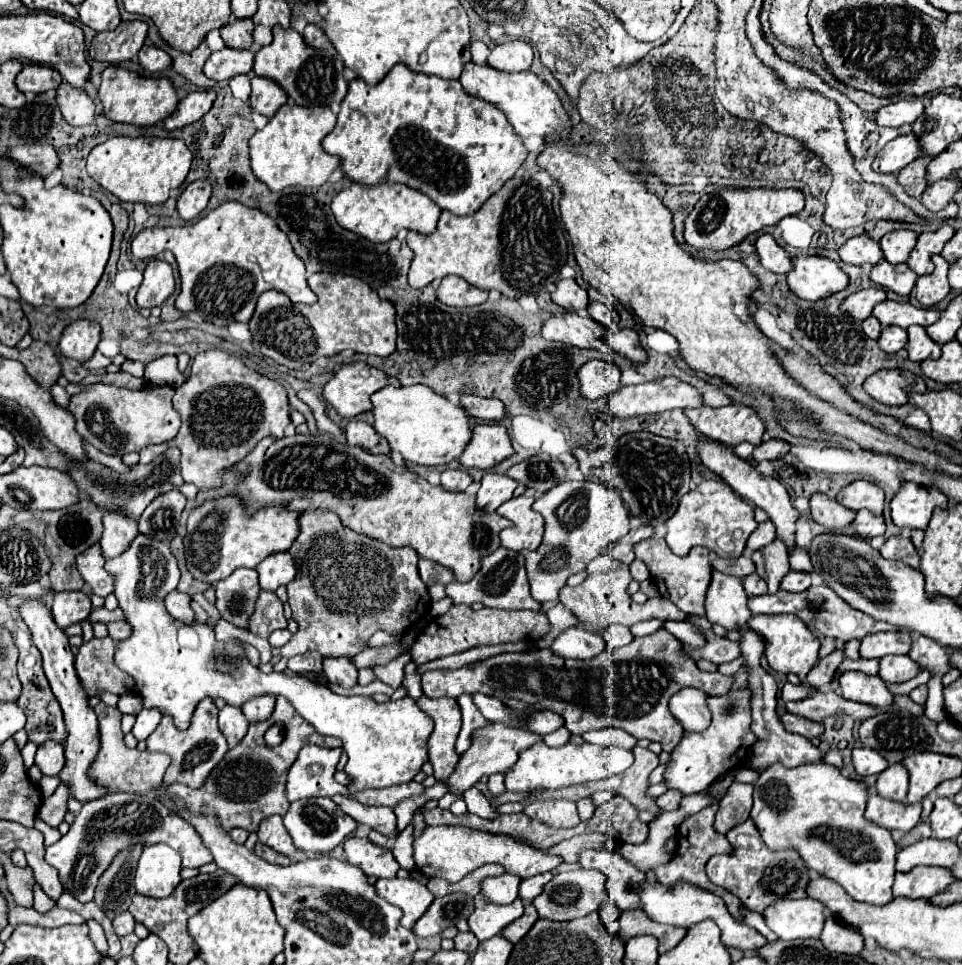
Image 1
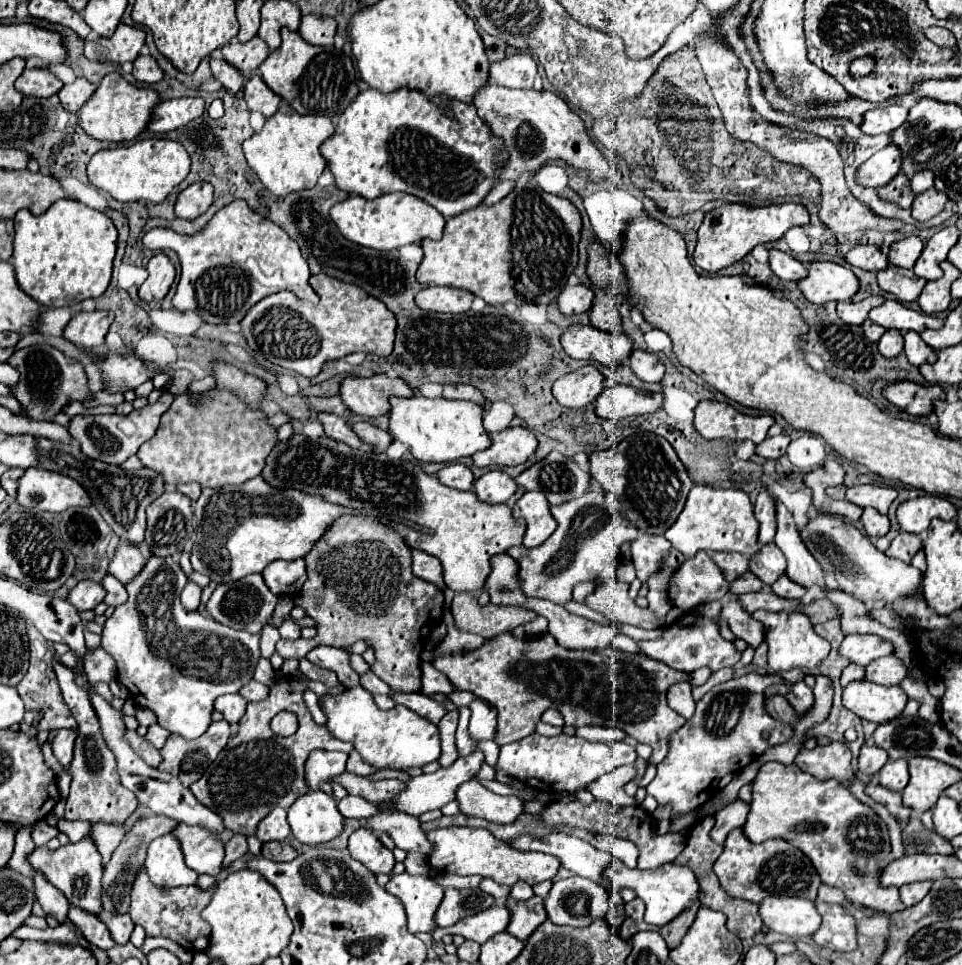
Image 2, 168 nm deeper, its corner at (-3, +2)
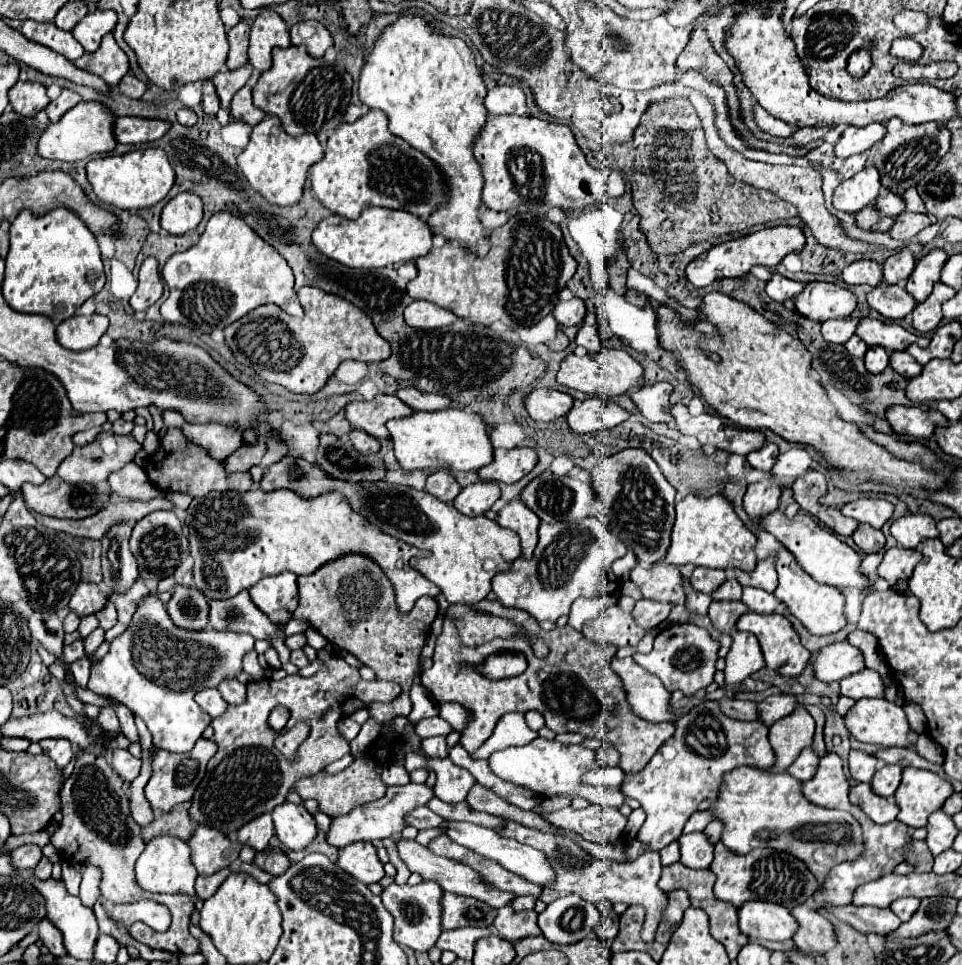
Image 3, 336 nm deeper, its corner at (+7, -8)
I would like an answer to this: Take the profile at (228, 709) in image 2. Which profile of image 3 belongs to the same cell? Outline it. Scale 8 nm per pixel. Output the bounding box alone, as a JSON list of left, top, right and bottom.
[195,688,227,718]

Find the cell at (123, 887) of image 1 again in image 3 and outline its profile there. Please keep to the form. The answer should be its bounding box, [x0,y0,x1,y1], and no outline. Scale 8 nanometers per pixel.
[143,808,195,842]

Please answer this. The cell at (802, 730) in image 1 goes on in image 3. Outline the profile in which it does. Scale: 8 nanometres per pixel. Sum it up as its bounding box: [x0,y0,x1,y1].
[717,698,757,720]

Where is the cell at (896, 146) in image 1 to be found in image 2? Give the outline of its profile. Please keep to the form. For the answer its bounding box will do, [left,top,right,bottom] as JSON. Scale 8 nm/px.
[857,144,901,188]

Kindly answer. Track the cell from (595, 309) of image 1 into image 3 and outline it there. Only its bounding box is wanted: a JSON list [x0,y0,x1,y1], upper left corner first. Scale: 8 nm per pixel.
[575,314,601,354]

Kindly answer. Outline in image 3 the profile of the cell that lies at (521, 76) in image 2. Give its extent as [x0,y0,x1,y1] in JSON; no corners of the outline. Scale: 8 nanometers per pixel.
[485,86,525,116]

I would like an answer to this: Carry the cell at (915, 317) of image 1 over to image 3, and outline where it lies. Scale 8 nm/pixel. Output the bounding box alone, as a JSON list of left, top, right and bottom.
[855,318,929,352]

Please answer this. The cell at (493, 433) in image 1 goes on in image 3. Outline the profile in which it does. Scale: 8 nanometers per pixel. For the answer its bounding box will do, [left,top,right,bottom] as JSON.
[479,448,537,484]

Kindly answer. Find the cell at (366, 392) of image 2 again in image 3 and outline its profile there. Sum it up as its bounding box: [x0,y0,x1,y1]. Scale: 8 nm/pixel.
[345,394,413,440]

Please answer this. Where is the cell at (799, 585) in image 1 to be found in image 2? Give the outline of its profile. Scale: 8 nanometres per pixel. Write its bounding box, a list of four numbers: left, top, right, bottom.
[771,574,807,600]

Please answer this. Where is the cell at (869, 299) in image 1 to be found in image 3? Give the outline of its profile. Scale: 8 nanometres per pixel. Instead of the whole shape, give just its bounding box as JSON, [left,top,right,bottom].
[821,318,859,344]

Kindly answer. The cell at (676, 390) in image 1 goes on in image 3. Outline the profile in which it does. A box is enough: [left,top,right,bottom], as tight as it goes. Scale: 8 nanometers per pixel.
[565,398,629,434]

